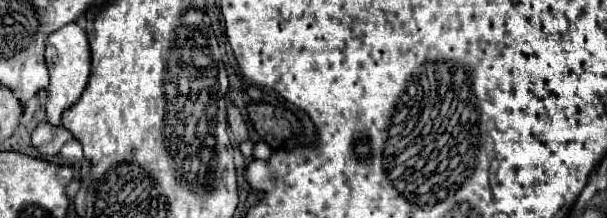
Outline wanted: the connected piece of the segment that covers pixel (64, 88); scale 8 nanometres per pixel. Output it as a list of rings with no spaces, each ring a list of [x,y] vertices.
[[[69,23],[61,29],[57,29],[45,47],[45,61],[47,61],[47,69],[51,75],[51,83],[47,87],[47,117],[53,125],[61,123],[61,113],[73,105],[81,93],[87,87],[89,81],[89,71],[91,71],[91,51],[89,51],[89,41],[87,41],[87,33],[83,27],[79,27],[77,23]]]

